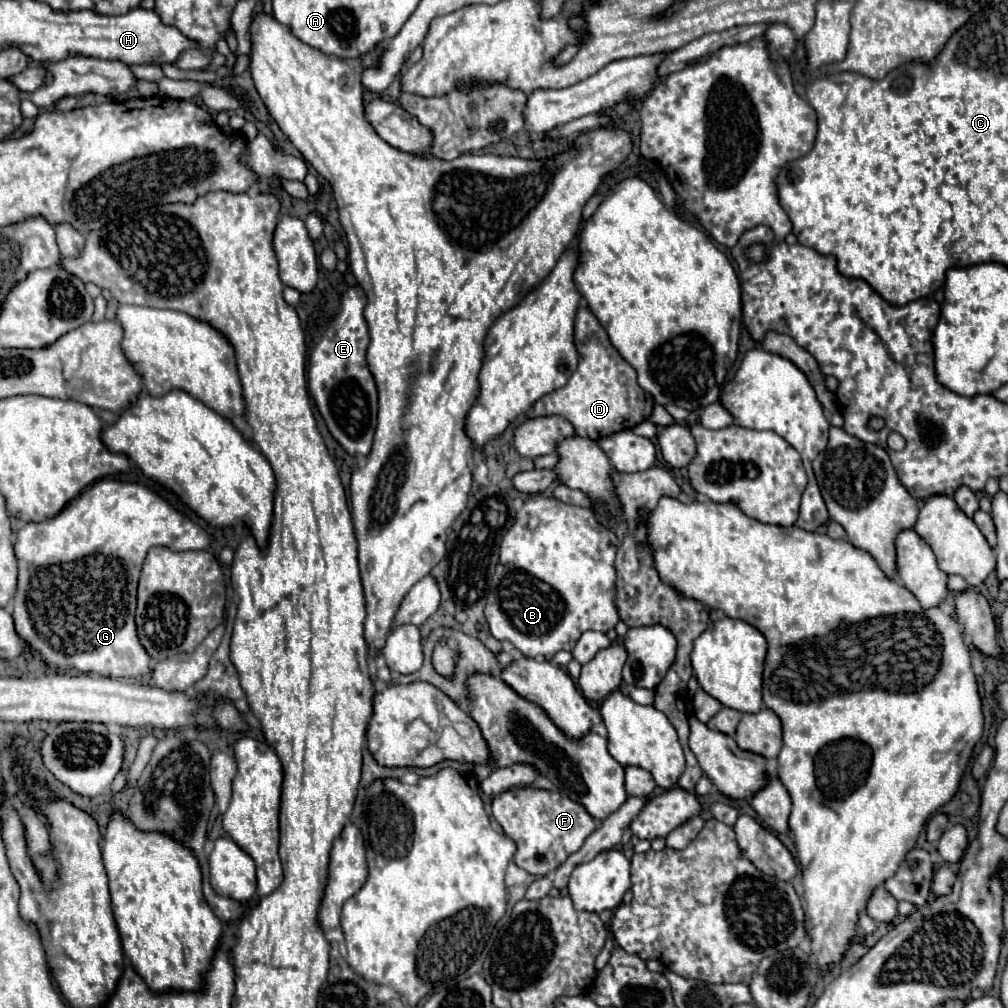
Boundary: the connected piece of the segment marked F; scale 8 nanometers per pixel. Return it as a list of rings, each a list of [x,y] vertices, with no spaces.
[[[537,787],[511,789],[493,797],[493,817],[517,845],[515,865],[539,877],[553,873],[597,829],[597,821],[583,809],[583,805],[559,791]]]

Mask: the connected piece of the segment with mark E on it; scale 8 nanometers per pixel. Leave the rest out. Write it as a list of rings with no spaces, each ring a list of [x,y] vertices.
[[[351,287],[343,293],[335,323],[325,329],[321,341],[313,347],[307,371],[309,393],[313,395],[315,405],[327,423],[327,429],[335,441],[353,457],[365,457],[371,451],[377,413],[377,387],[365,359],[369,345],[369,329],[363,317],[365,305],[367,297],[361,287]]]

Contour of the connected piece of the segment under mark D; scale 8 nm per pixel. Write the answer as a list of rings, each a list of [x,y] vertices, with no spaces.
[[[579,307],[575,319],[575,345],[579,353],[579,367],[565,387],[547,393],[533,405],[533,415],[563,415],[579,437],[599,441],[607,435],[631,429],[649,419],[653,411],[653,397],[639,387],[635,369],[611,345],[603,325],[589,311]]]

